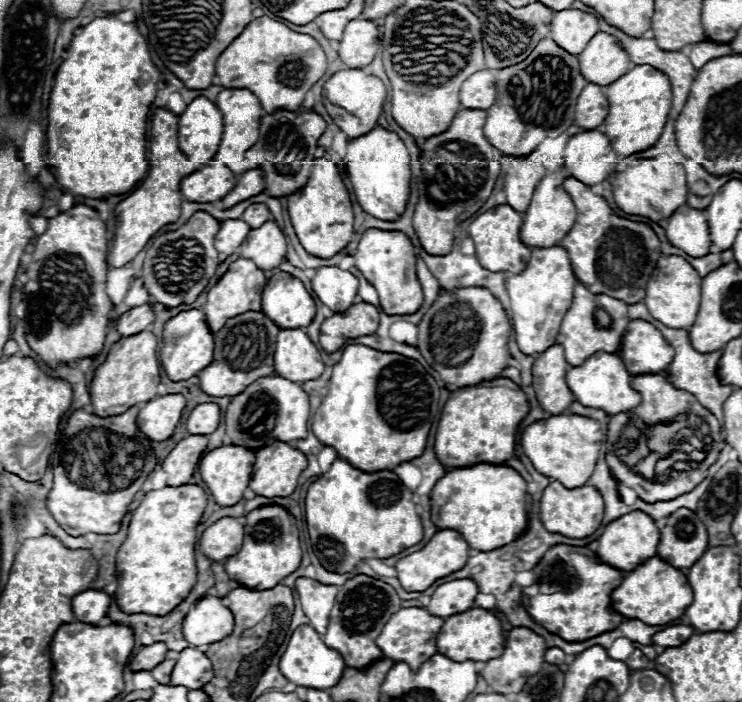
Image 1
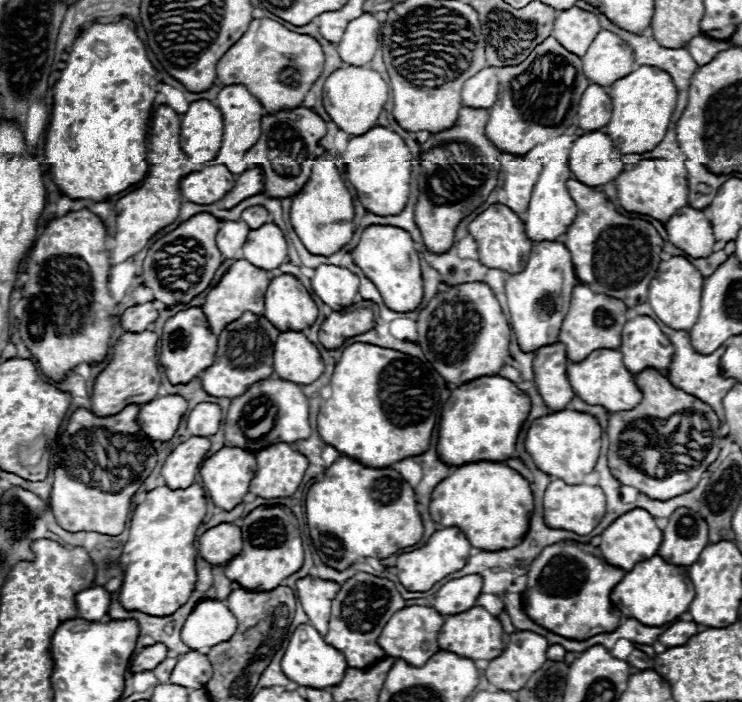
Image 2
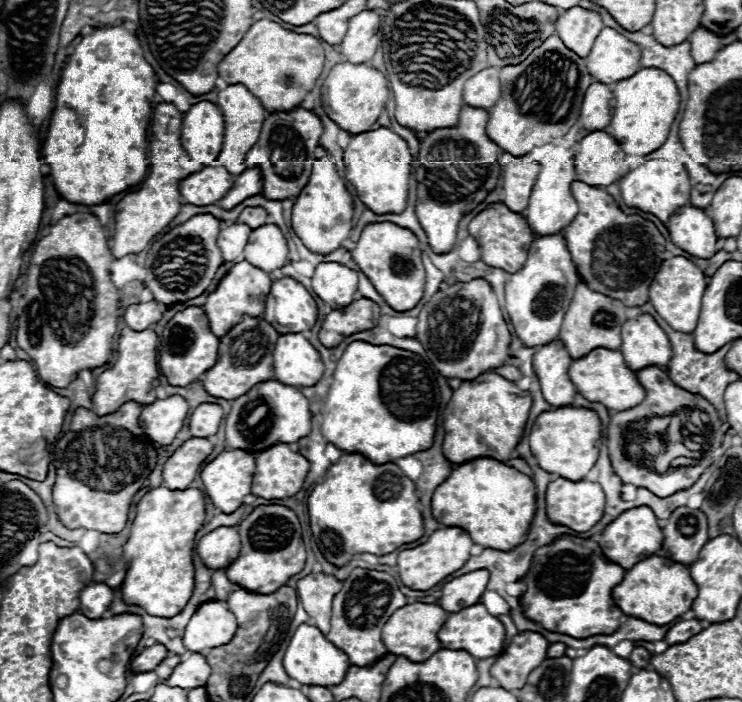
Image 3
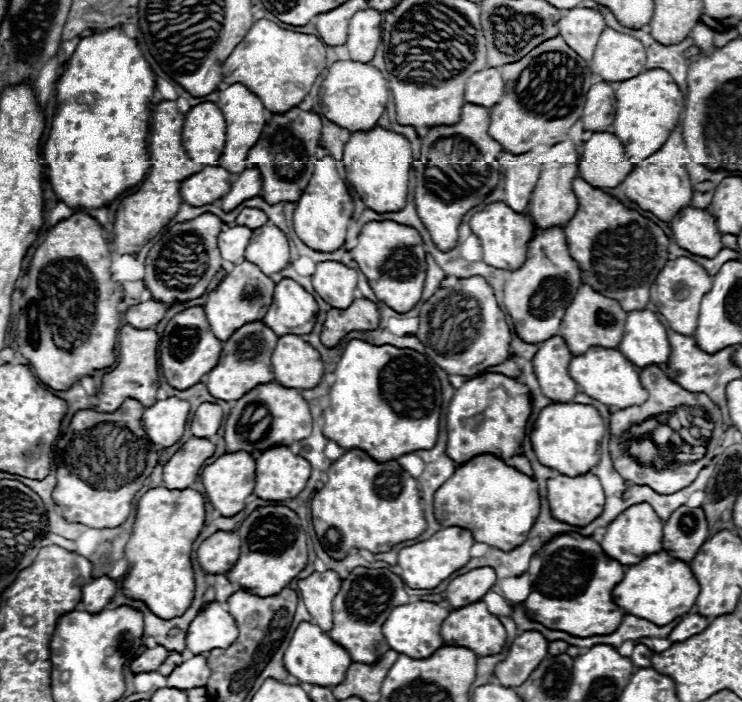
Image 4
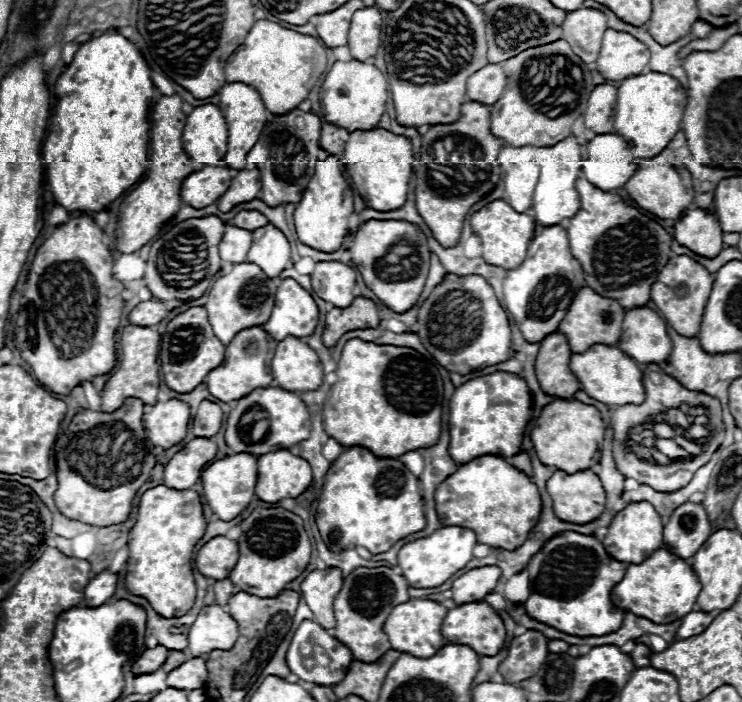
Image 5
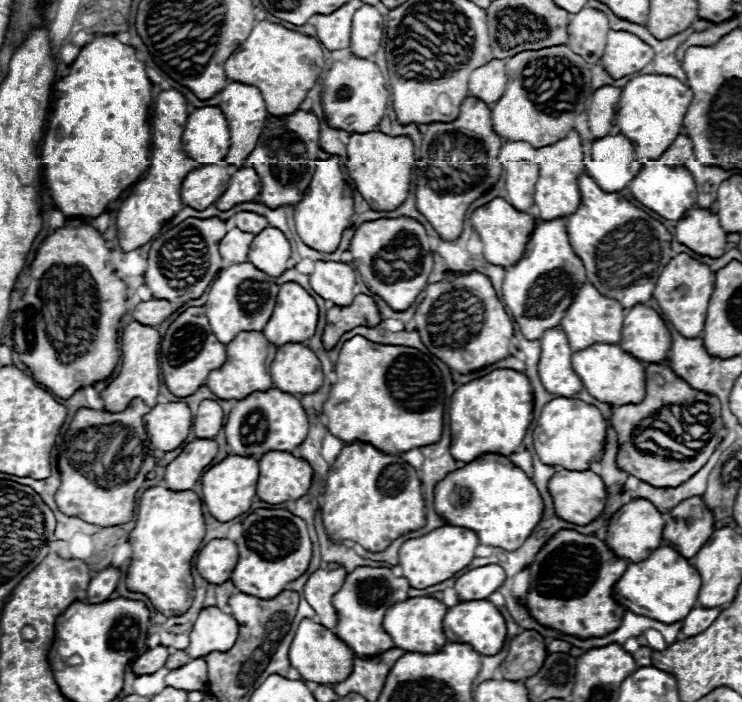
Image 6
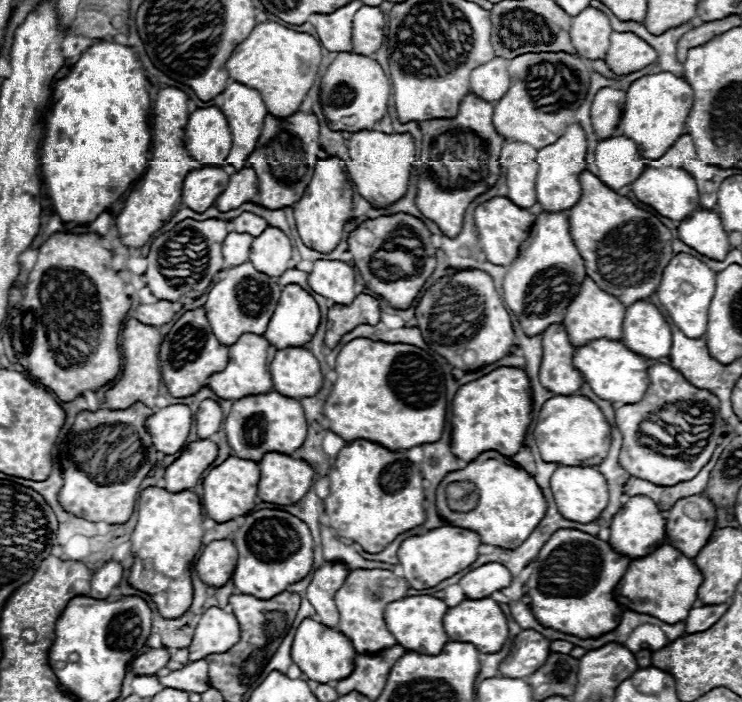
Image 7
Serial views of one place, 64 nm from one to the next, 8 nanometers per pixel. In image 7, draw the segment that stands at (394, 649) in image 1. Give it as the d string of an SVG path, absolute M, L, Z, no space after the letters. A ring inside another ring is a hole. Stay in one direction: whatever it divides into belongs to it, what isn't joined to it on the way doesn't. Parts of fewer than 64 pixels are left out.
M406 596L400 600L394 600L386 606L386 624L390 626L390 632L394 634L396 642L404 646L406 650L420 652L420 654L440 654L444 644L448 642L448 636L442 626L442 618L446 614L448 606L444 600L434 596Z

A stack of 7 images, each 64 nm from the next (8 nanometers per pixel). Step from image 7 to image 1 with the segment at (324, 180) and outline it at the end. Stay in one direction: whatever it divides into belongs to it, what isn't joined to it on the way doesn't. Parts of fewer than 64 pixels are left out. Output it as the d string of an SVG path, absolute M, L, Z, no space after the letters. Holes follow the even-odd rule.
M314 160L310 178L302 190L288 196L288 214L300 244L308 254L318 258L332 258L342 248L348 246L354 234L354 214L350 194L338 174L338 168L330 160Z

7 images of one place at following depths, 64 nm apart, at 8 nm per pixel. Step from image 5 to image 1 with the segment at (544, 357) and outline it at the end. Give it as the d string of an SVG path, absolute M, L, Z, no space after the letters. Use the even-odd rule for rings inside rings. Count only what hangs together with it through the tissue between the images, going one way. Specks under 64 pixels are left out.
M554 344L548 350L540 352L534 360L532 386L536 390L540 406L548 414L562 414L574 402L574 394L566 384L566 370L568 362L560 344Z

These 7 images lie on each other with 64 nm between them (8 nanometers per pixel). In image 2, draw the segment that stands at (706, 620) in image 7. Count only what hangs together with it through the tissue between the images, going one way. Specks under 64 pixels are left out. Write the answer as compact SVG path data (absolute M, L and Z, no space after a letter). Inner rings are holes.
M676 622L676 624L672 624L658 640L664 644L664 646L680 646L680 644L684 644L688 638L692 638L694 634L698 634L700 632L700 626L696 624L696 622Z

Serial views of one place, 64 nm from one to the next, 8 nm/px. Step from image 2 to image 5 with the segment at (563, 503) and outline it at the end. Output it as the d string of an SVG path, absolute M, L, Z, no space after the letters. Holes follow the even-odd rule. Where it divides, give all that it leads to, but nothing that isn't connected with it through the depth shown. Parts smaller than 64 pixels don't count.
M592 470L566 474L554 472L548 480L548 492L554 504L554 514L564 522L586 524L598 518L606 506L606 494L600 478Z

